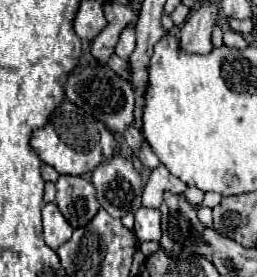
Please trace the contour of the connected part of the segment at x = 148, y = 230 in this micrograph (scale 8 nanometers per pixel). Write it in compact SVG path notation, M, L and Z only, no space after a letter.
M141 206L135 212L135 236L139 242L161 238L161 214L155 208Z

